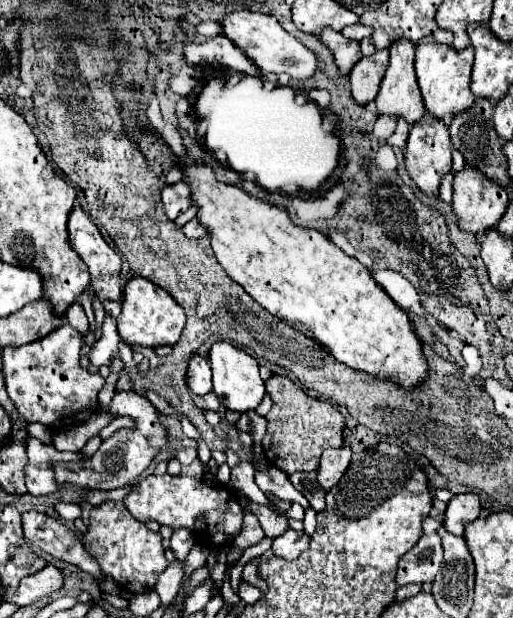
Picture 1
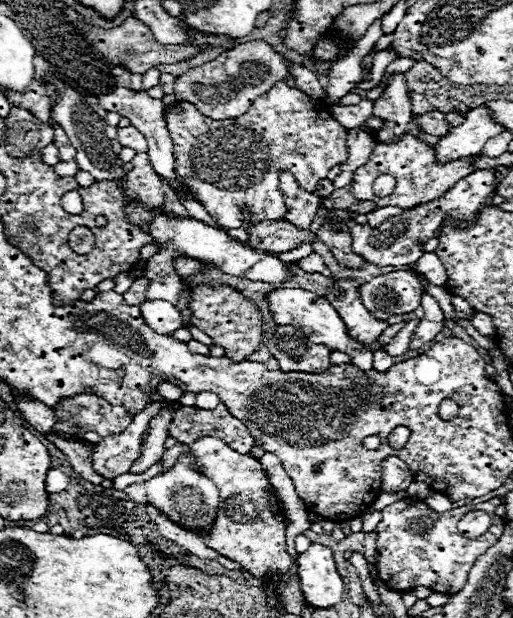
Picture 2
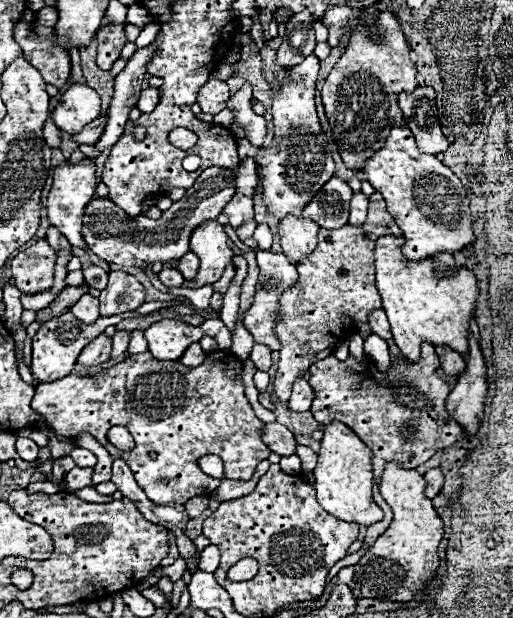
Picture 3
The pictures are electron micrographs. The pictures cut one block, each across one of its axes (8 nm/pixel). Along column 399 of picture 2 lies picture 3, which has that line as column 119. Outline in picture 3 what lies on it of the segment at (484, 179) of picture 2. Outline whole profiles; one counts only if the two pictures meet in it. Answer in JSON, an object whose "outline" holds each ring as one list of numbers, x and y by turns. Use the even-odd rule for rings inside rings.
{"outline":[[206,168,206,172,200,174,196,180,194,188,186,190,186,196,178,202,174,202,168,212,164,212,158,220,150,220,146,216,136,216,130,218,122,208,118,208,112,200,108,198,96,198,88,202,88,208,84,210,84,226,82,226,82,236,90,250,118,266,136,266,136,268,148,268,156,262,170,262,176,258,182,258,190,248,188,240,194,228,202,224,204,220,214,220,222,208,232,200,234,196,234,182,236,172,224,172,222,168],[232,176,232,178,228,178]]}

